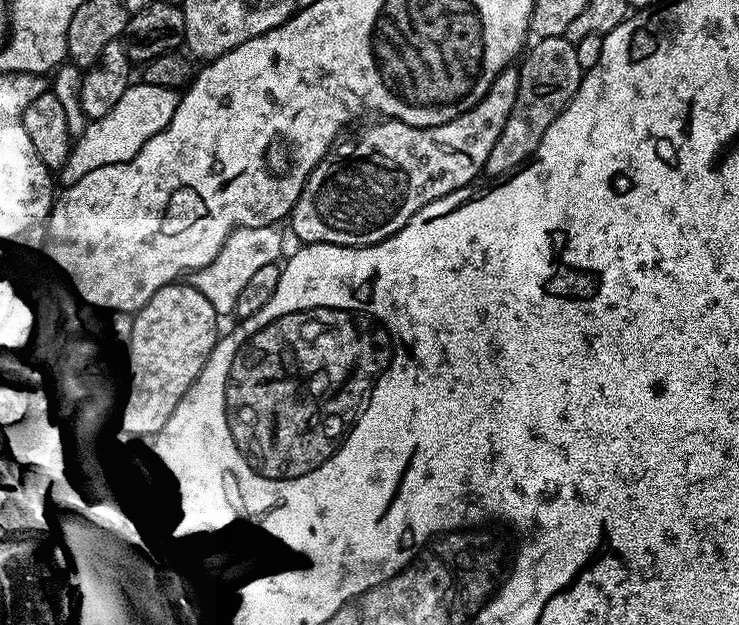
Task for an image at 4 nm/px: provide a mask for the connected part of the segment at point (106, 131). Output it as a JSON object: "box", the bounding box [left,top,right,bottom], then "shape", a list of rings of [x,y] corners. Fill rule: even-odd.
{"box":[58,80,179,188],"shape":[[[143,80],[130,84],[110,113],[103,119],[89,121],[83,133],[75,139],[70,158],[58,170],[59,185],[60,182],[64,188],[76,185],[98,166],[133,160],[146,142],[173,120],[179,97],[173,88],[154,86]]]}

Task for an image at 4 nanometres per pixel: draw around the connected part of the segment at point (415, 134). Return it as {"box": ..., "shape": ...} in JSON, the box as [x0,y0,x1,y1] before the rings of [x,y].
{"box":[291,67,519,248],"shape":[[[519,67],[504,68],[478,106],[437,128],[419,128],[395,118],[380,118],[375,121],[377,124],[353,136],[345,135],[309,174],[302,194],[291,210],[292,232],[300,239],[299,243],[341,244],[351,248],[377,244],[402,230],[422,206],[473,183],[479,177],[476,175],[484,172],[486,158],[490,158],[490,150],[494,150],[494,142],[498,142],[502,126],[506,126],[506,118],[510,118],[510,110],[514,110],[519,81]]]}

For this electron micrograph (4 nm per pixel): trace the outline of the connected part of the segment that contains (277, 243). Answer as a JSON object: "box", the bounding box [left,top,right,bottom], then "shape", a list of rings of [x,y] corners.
{"box":[190,224,284,313],"shape":[[[263,224],[249,228],[235,228],[227,244],[224,244],[218,258],[204,268],[198,268],[191,273],[190,283],[210,298],[217,313],[231,313],[235,309],[246,284],[262,266],[270,266],[281,259],[280,251],[284,248],[284,236],[276,224]]]}

